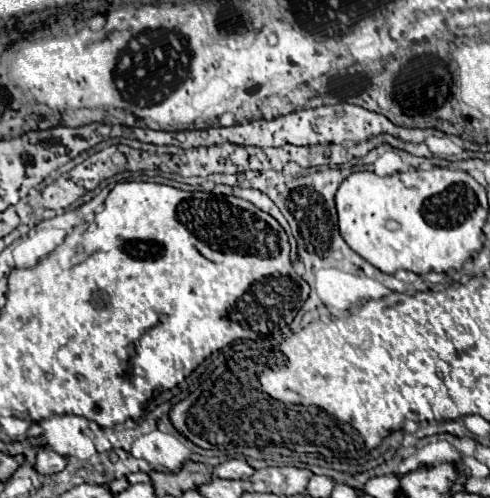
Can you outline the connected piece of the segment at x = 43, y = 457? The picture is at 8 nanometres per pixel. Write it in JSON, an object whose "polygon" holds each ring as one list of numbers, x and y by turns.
{"polygon":[[42,449,38,451,36,457,36,469,44,475,52,475,52,473,60,473,64,467,68,465,68,459,52,449]]}

